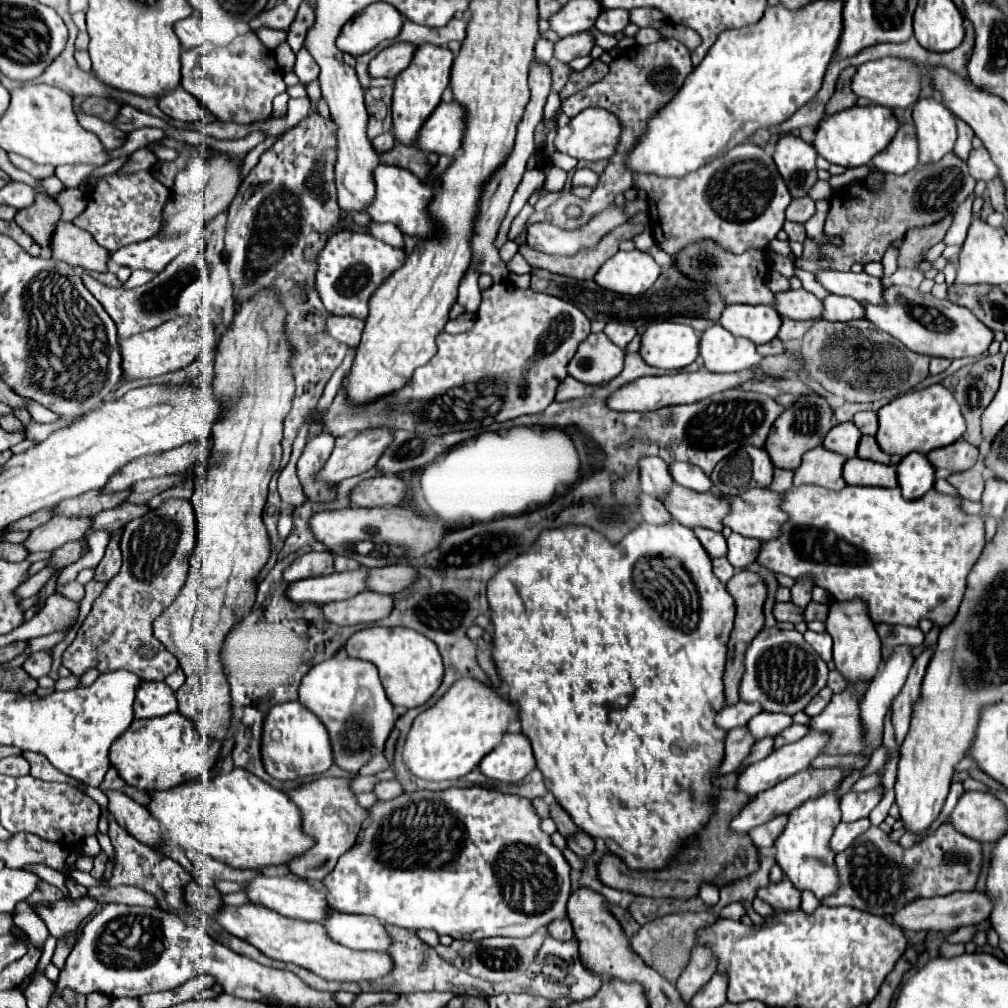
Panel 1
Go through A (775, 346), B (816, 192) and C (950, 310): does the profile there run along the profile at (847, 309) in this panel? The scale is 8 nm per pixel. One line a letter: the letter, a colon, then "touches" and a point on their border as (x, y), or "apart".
A: apart
B: apart
C: touches (862, 310)

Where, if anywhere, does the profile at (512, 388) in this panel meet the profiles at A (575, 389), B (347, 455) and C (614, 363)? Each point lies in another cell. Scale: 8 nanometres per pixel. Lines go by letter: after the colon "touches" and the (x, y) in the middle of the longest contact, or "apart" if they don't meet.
A: touches (557, 387)
B: touches (374, 429)
C: touches (574, 353)

